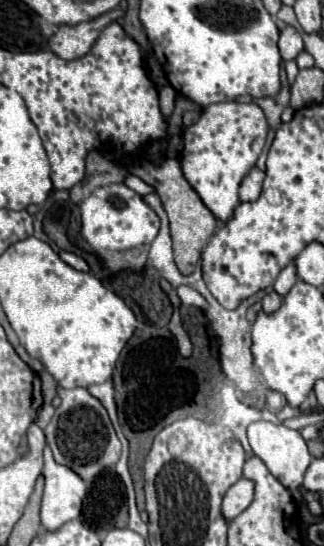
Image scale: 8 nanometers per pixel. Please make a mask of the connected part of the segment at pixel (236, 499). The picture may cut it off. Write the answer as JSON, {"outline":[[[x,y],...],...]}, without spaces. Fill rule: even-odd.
{"outline":[[[241,478],[237,484],[233,484],[225,498],[223,498],[223,516],[233,520],[239,516],[251,502],[253,502],[253,492],[255,492],[255,482],[249,478]]]}

